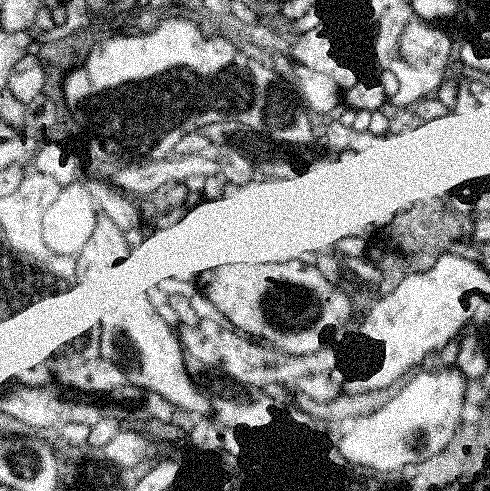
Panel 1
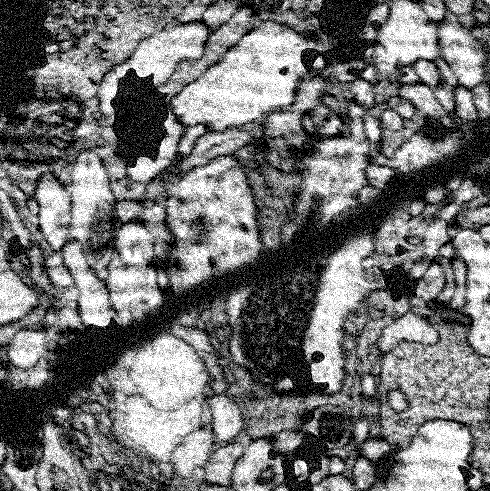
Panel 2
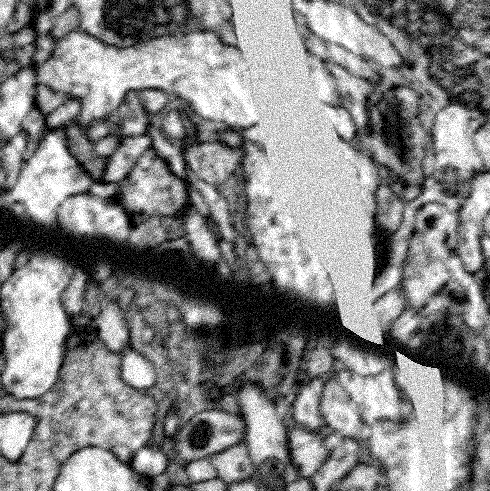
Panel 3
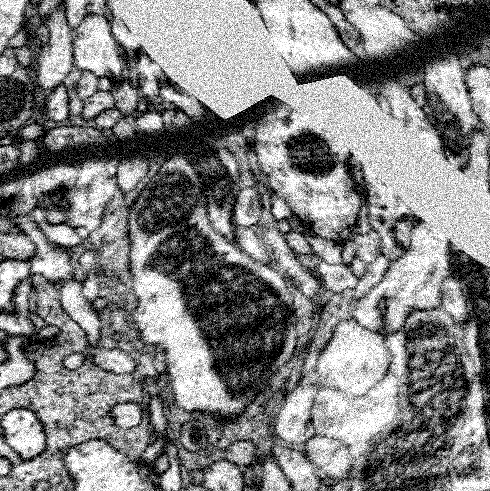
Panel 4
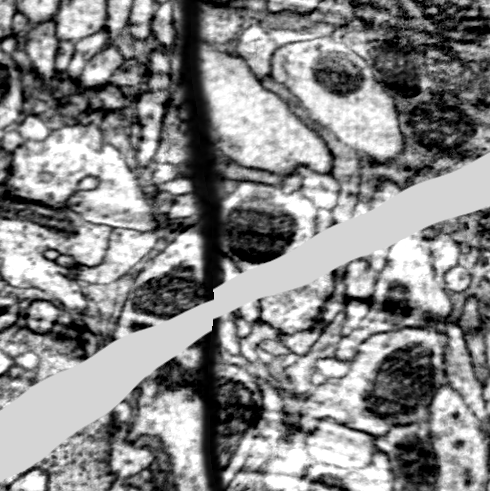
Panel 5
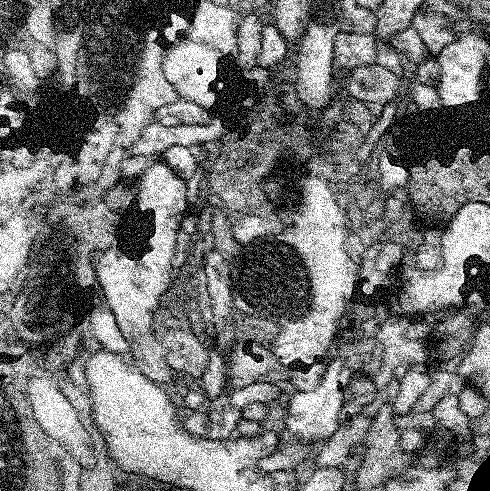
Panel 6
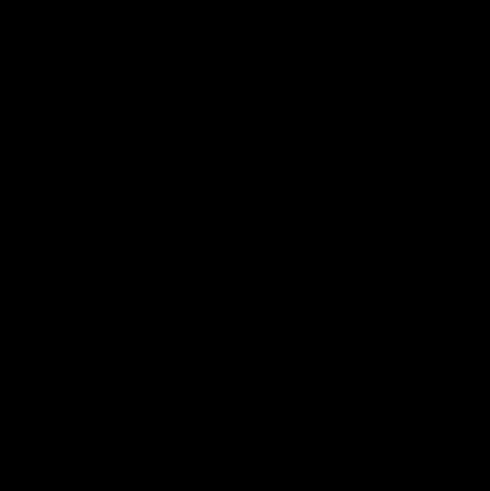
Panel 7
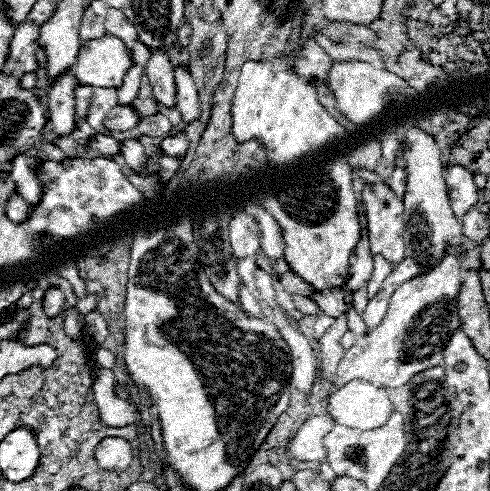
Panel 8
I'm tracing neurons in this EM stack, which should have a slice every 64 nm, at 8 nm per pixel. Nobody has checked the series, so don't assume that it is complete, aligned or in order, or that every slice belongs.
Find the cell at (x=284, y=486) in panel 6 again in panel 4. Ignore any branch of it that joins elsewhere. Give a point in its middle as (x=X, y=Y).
(x=89, y=84)

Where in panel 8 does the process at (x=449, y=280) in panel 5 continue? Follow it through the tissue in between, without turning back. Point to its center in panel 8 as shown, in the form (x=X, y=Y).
(x=477, y=227)

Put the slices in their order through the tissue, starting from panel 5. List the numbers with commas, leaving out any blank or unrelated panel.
5, 8, 1, 4, 2, 3, 6

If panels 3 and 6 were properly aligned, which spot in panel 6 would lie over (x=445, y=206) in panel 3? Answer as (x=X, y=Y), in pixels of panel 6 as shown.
(x=54, y=190)

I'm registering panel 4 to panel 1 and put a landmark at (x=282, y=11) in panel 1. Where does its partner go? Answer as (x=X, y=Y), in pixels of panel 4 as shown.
(x=65, y=256)

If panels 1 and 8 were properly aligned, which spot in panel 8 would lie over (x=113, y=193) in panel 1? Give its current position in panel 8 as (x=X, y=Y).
(x=315, y=369)

